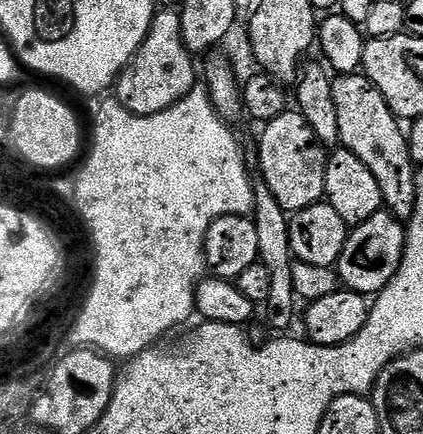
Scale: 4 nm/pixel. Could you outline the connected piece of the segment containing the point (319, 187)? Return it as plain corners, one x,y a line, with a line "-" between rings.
288,109
268,122
261,137
259,161
262,180
277,198
283,211
294,213
309,208
324,197
327,151
313,133
305,117
295,109

